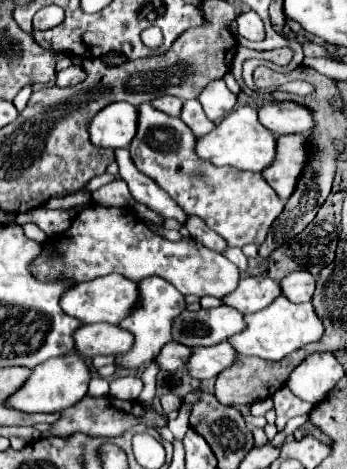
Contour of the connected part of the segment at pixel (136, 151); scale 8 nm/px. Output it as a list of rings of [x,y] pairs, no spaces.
[[[150,104],[138,106],[138,112],[138,132],[128,148],[136,168],[166,190],[186,214],[204,218],[230,246],[260,246],[286,204],[276,196],[262,174],[232,170],[232,166],[212,166],[212,162],[196,158],[196,136],[184,126],[182,118],[168,116]]]

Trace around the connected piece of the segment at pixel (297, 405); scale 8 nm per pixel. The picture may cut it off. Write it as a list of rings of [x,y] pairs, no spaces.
[[[288,386],[280,388],[280,390],[272,396],[272,400],[274,400],[276,416],[278,416],[278,418],[276,418],[276,428],[278,428],[278,432],[284,430],[284,426],[286,426],[286,422],[288,422],[290,418],[300,416],[300,414],[306,414],[308,410],[312,410],[312,404],[296,398],[296,396],[288,390]]]

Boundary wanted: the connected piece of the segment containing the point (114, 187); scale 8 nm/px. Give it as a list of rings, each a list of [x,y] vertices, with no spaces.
[[[120,178],[98,188],[94,192],[92,200],[96,204],[102,204],[102,206],[120,206],[120,208],[132,208],[134,206],[134,198],[132,198],[126,182],[120,180]]]

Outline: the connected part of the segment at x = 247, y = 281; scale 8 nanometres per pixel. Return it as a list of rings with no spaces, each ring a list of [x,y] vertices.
[[[248,276],[240,280],[238,288],[228,294],[228,298],[224,296],[224,304],[234,306],[242,314],[252,314],[270,306],[280,294],[280,282],[268,276]]]

